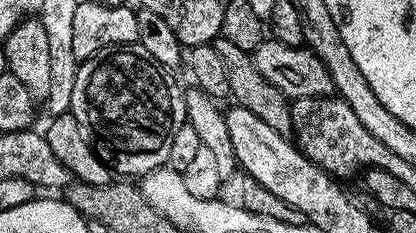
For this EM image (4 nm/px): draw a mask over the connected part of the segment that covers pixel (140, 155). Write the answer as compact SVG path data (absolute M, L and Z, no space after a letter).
M138 44L101 48L101 52L79 63L77 80L73 80L70 112L89 135L96 156L116 175L142 176L167 165L173 136L187 120L184 87L179 87L171 74L174 73L166 66L158 66L153 56L149 56L149 52L145 52L145 48Z

